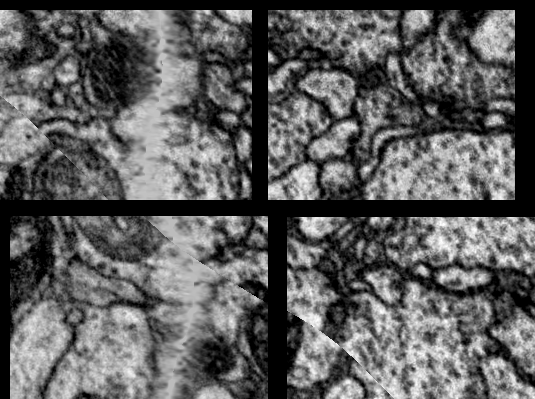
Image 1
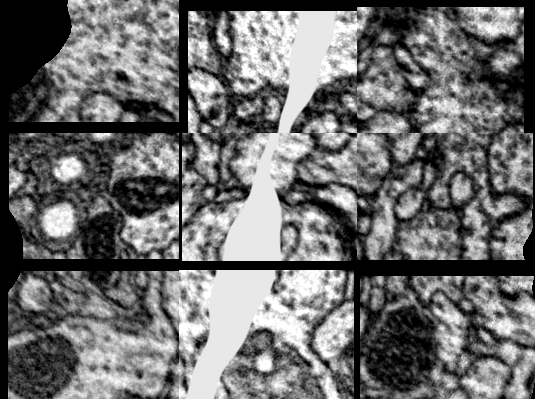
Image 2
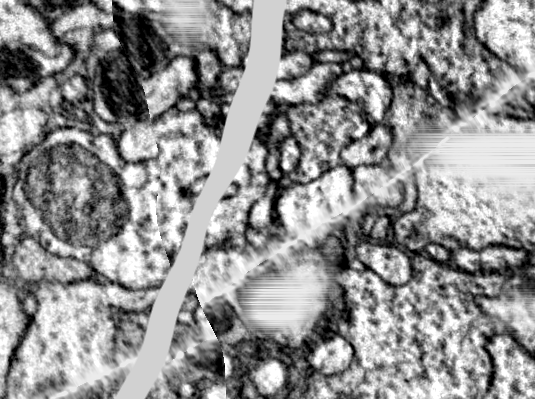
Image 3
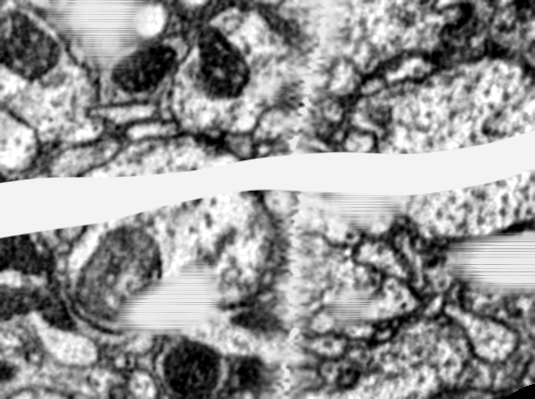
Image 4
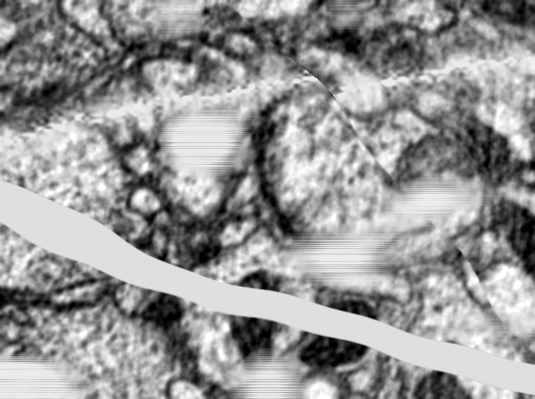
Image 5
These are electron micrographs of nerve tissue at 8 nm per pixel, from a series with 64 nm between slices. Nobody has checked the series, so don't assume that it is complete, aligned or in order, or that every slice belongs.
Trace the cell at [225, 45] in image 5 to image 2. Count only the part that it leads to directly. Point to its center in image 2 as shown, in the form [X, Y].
[410, 202]

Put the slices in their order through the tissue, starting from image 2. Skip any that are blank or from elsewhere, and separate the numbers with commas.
2, 3, 1, 4, 5

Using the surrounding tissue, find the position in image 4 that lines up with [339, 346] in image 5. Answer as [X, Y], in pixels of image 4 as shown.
[137, 70]

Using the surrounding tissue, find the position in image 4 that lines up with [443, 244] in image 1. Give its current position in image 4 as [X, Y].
[410, 106]

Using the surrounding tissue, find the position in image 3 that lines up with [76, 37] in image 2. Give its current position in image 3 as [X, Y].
[399, 383]

